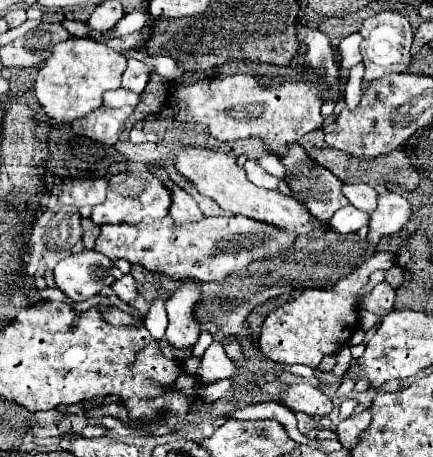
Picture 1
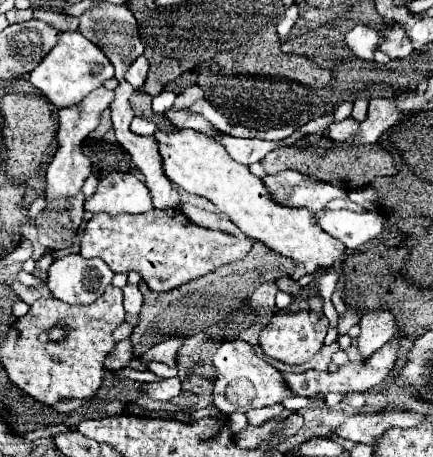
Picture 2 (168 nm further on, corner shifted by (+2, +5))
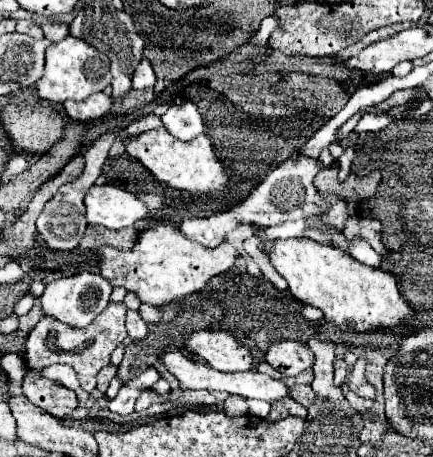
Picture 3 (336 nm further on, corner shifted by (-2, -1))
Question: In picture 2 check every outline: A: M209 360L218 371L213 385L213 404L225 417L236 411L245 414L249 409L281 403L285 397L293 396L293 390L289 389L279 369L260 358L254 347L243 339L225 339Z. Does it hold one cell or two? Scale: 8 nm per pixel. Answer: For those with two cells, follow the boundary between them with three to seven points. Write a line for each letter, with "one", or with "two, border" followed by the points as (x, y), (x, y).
A: one

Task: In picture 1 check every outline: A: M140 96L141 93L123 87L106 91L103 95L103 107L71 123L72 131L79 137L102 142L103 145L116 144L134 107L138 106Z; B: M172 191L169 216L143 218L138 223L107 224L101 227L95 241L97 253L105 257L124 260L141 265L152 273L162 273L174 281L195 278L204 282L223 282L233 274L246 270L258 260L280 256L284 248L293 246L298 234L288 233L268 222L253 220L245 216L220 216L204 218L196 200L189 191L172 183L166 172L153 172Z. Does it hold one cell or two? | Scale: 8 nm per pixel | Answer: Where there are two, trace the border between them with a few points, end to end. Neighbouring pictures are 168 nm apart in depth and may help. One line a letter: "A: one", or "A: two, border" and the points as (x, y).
A: two, border (103, 107), (118, 107), (133, 107)
B: two, border (169, 215), (175, 222), (194, 222), (204, 218)

